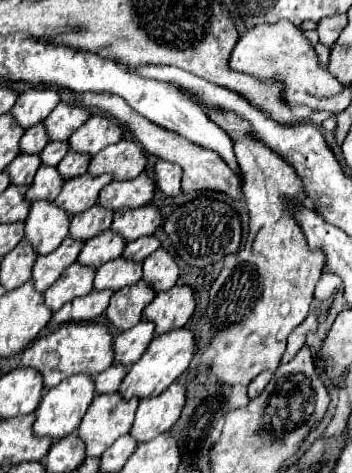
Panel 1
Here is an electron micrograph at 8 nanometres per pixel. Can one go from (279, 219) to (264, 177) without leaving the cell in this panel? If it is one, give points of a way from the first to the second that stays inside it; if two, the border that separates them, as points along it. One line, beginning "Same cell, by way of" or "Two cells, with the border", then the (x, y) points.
Same cell, by way of (265, 205), (263, 190)

